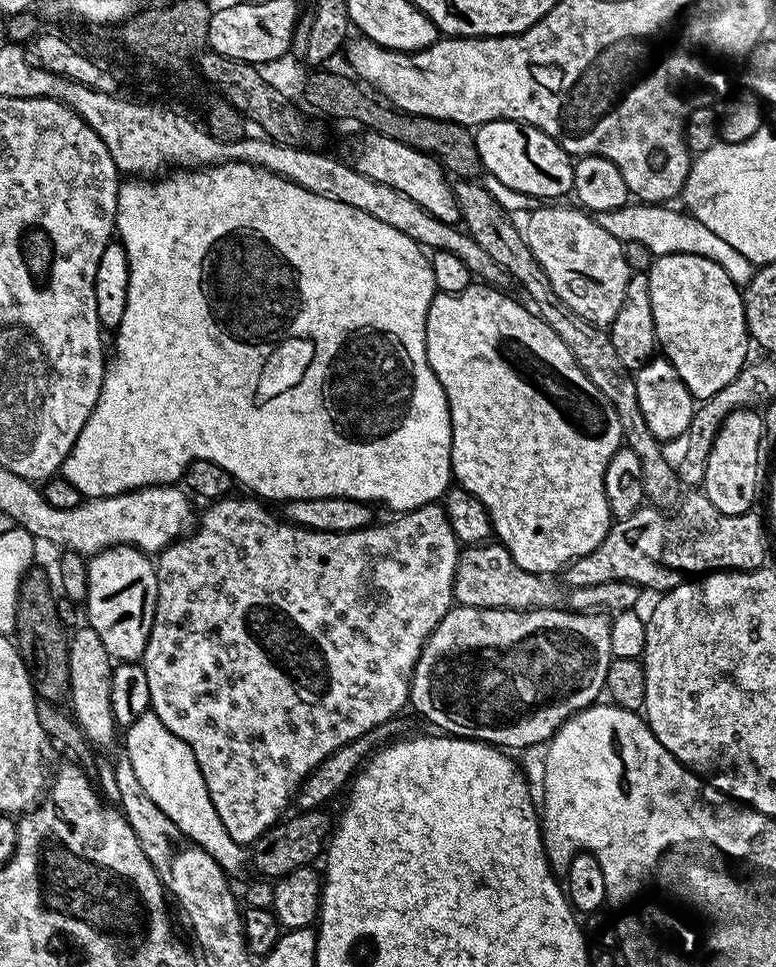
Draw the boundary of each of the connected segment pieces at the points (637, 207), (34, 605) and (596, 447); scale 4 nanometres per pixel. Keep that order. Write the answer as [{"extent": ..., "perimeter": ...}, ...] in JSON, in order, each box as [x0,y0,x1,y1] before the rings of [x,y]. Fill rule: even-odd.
[{"extent":[594,202,754,286],"perimeter":[[[629,202],[622,205],[618,210],[606,210],[595,213],[594,218],[606,234],[614,234],[620,243],[625,246],[631,244],[641,244],[646,251],[652,252],[653,257],[669,256],[670,254],[694,254],[702,258],[710,258],[710,262],[718,262],[726,274],[738,286],[747,286],[752,281],[754,266],[734,246],[730,246],[718,238],[718,234],[713,234],[707,226],[702,226],[698,218],[689,216],[687,211],[676,206],[665,206],[664,204],[649,204],[647,202]]]},{"extent":[15,571,70,700],"perimeter":[[[29,571],[20,584],[20,597],[16,611],[15,639],[18,641],[21,656],[32,676],[32,686],[37,697],[44,700],[64,700],[68,694],[70,666],[68,665],[69,633],[58,618],[57,597],[48,585],[48,576],[44,572]]]},{"extent":[426,282,624,574],"perimeter":[[[474,282],[466,290],[458,294],[449,292],[437,292],[430,302],[430,310],[426,314],[426,358],[430,362],[430,370],[434,370],[434,378],[442,386],[446,394],[446,402],[450,410],[450,422],[452,423],[452,475],[459,487],[470,490],[492,519],[492,531],[495,539],[504,545],[504,548],[522,566],[522,570],[530,570],[541,574],[556,574],[565,566],[577,560],[580,556],[590,554],[600,545],[602,538],[606,538],[608,529],[614,523],[612,511],[606,502],[606,490],[604,489],[604,475],[610,458],[622,447],[624,435],[622,434],[622,422],[618,422],[618,414],[614,406],[586,378],[586,374],[578,366],[574,354],[554,334],[554,330],[531,307],[523,308],[518,301],[506,293],[500,292],[499,287],[489,286],[484,282]]]}]

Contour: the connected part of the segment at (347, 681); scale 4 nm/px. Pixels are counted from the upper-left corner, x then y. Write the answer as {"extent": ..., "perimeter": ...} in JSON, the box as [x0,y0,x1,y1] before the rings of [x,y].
{"extent":[142,499,461,846],"perimeter":[[[232,499],[211,501],[201,516],[199,513],[195,527],[155,557],[158,594],[142,663],[146,682],[150,682],[150,711],[160,719],[162,726],[166,726],[166,730],[170,730],[170,734],[182,738],[182,742],[190,746],[198,762],[198,770],[202,770],[206,790],[210,790],[210,802],[214,802],[214,810],[218,810],[218,818],[222,818],[222,826],[226,826],[226,834],[230,834],[236,844],[251,846],[263,832],[269,832],[274,825],[281,823],[300,783],[327,756],[387,720],[399,717],[400,711],[406,708],[412,672],[422,654],[422,646],[438,622],[442,622],[444,615],[454,607],[452,587],[461,545],[454,530],[450,530],[450,522],[439,503],[423,504],[413,512],[397,515],[397,520],[389,524],[376,522],[357,532],[319,532],[291,523],[277,513],[276,517],[268,509],[271,507],[259,499]]]}

